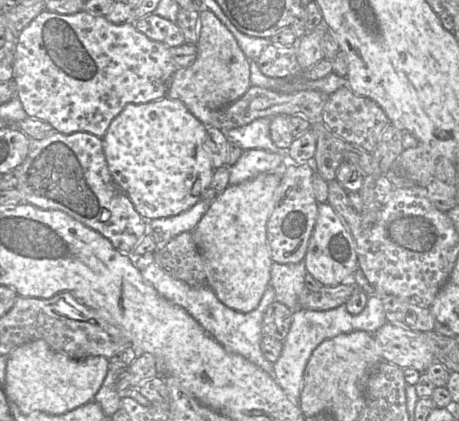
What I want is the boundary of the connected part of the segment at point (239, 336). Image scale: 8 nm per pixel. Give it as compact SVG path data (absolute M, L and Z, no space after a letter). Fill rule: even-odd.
M155 252L134 257L133 262L142 277L150 283L163 298L186 310L205 332L220 343L227 351L243 356L269 375L273 375L273 364L264 358L260 347L261 339L264 336L262 332L263 318L267 308L275 301L274 289L271 285L267 287L256 309L249 313L240 313L221 303L214 291L208 286L193 288L169 276L156 262Z

